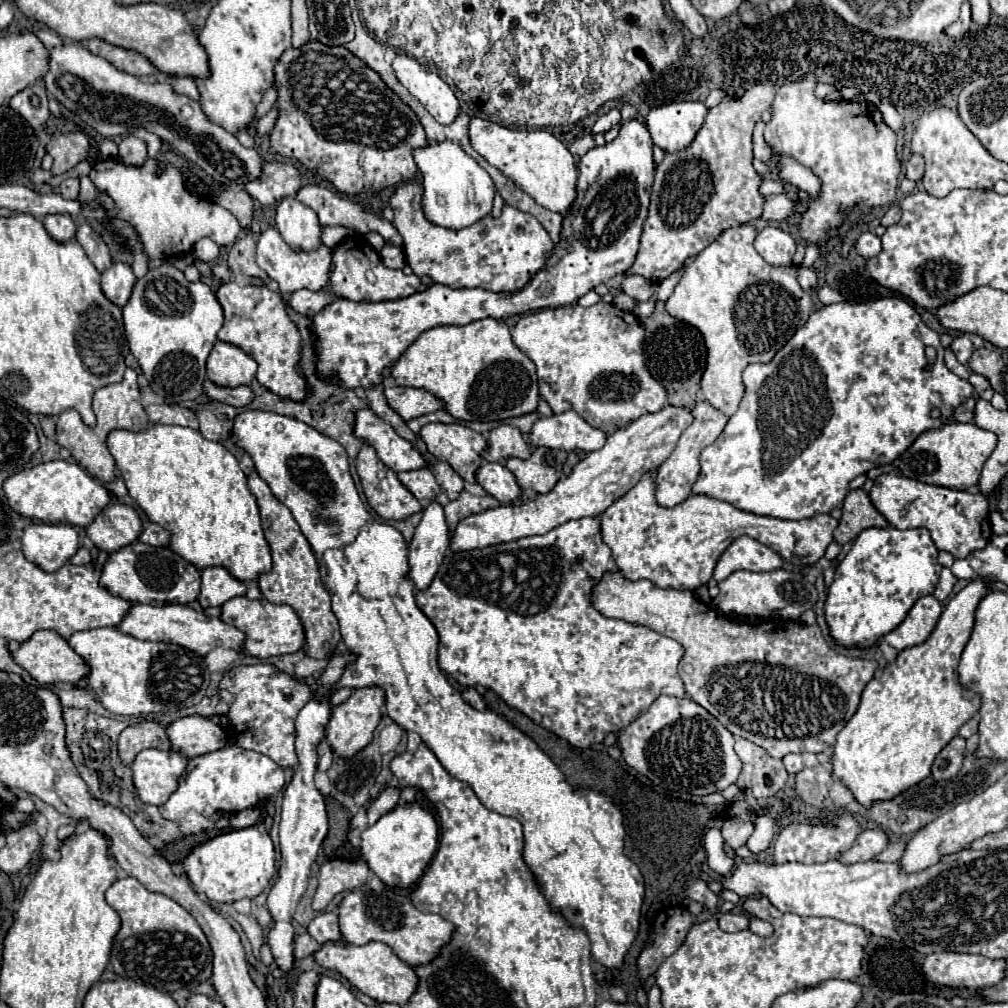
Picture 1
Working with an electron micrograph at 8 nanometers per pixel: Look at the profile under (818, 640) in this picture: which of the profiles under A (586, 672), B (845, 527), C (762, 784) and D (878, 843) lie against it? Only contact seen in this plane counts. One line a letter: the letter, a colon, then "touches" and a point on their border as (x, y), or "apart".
A: touches (639, 624)
B: apart
C: touches (759, 746)
D: apart

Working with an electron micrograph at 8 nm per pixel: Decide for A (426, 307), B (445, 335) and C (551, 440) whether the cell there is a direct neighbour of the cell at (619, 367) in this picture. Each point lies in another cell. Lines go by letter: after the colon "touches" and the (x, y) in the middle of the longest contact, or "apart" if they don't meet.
A: touches (549, 307)
B: touches (527, 357)
C: touches (583, 419)

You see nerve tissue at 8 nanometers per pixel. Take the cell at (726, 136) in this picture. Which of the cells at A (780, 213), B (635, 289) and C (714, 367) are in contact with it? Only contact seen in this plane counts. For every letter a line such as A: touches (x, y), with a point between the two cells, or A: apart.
A: touches (762, 207)
B: touches (642, 276)
C: touches (715, 239)

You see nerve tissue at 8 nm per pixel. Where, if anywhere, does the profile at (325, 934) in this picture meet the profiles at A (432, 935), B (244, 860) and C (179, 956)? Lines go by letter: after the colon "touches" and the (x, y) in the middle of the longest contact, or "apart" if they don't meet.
A: touches (338, 924)
B: apart
C: apart

